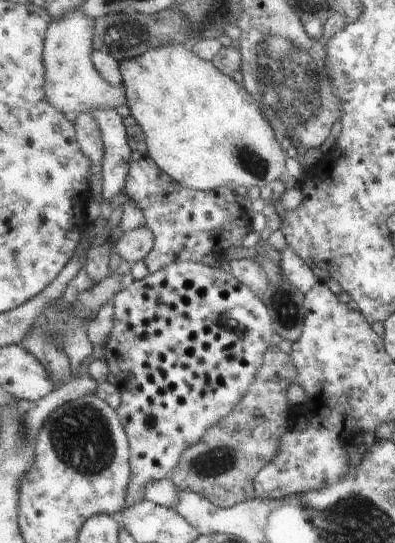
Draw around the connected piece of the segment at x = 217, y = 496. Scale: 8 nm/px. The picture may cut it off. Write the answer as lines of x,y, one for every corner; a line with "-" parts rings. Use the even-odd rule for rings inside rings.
275,343
266,352
266,359
263,366
251,385
250,391
241,399
241,402
234,408
234,412
221,420
218,425
211,427
209,432
190,449
183,453
178,468
171,472
171,478
176,482
179,489
193,491
202,494
213,501
217,506
233,508
245,501
255,498
253,482
268,464
281,454
282,436
291,426
285,422
285,415
289,410
289,396
287,390
293,383
297,383
298,368
291,354
287,354

